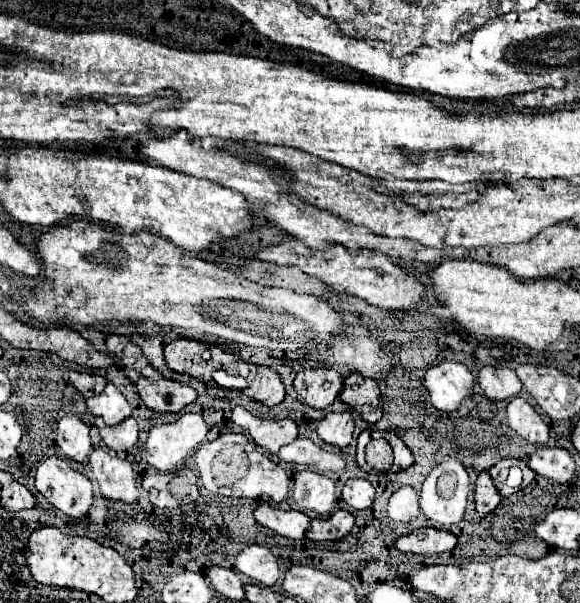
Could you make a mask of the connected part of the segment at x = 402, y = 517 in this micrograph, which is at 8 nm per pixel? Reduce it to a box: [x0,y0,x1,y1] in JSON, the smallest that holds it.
[387,485,421,523]

